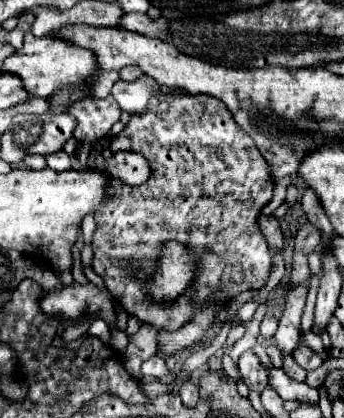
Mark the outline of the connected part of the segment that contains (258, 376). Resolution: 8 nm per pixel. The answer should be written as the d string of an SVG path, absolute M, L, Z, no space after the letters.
M245 351L239 357L239 373L241 373L241 379L247 383L247 387L257 393L261 393L269 383L267 371L263 369L259 357L253 351Z

